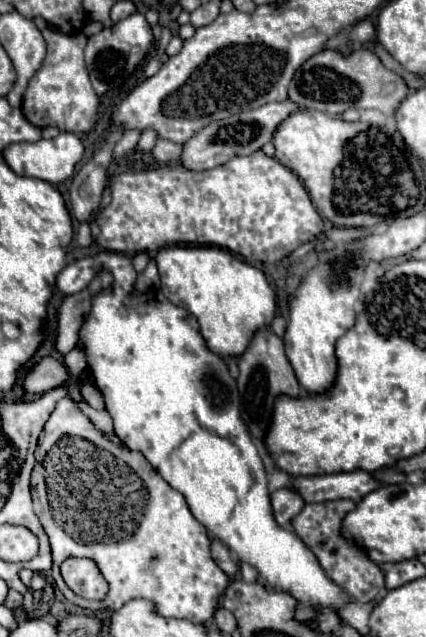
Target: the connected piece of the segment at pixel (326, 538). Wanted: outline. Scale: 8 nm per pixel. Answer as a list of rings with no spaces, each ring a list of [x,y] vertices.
[[[333,500],[333,502],[319,502],[319,504],[305,504],[303,510],[291,520],[295,534],[305,542],[305,546],[317,556],[321,568],[325,574],[349,596],[353,596],[359,602],[371,602],[379,594],[379,590],[385,586],[383,572],[377,568],[375,562],[371,562],[363,548],[351,546],[351,542],[343,540],[339,528],[343,516],[355,508],[355,502],[351,500]]]

